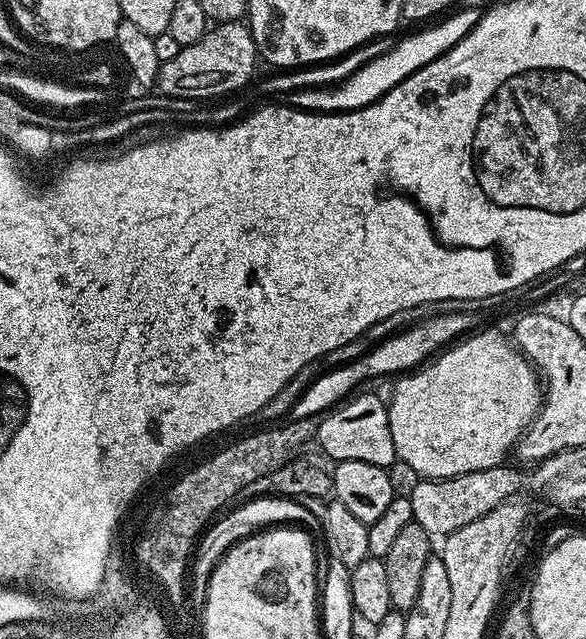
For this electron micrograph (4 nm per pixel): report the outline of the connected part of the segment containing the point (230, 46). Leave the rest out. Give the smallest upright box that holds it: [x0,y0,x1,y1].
[156,20,258,103]

